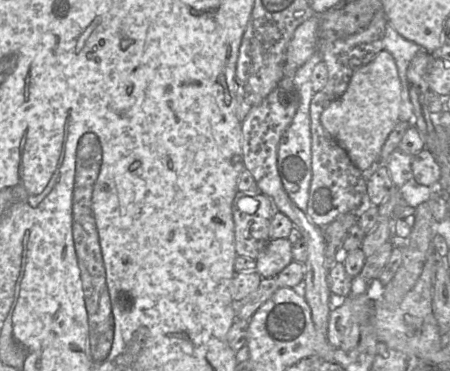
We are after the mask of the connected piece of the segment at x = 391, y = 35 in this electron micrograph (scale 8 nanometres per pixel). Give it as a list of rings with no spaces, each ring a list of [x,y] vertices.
[[[388,21],[386,24],[383,47],[393,56],[398,69],[401,87],[408,87],[407,69],[421,47],[402,37]]]

